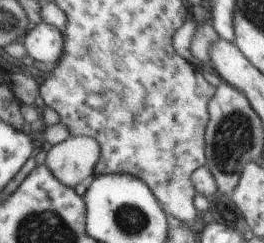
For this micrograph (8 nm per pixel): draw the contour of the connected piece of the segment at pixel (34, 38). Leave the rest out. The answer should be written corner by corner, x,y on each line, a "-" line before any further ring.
45,22
32,26
21,42
34,61
57,63
63,55
62,29

